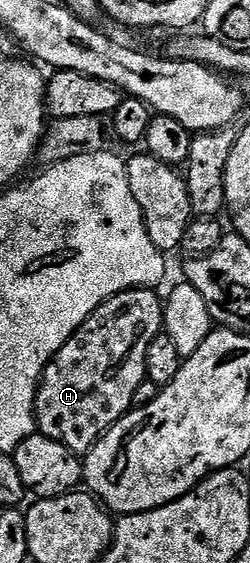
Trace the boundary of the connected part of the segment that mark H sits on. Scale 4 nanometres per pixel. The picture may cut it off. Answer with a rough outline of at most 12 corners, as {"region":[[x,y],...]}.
{"region":[[158,291],[109,298],[57,350],[38,435],[86,454],[131,411]]}

